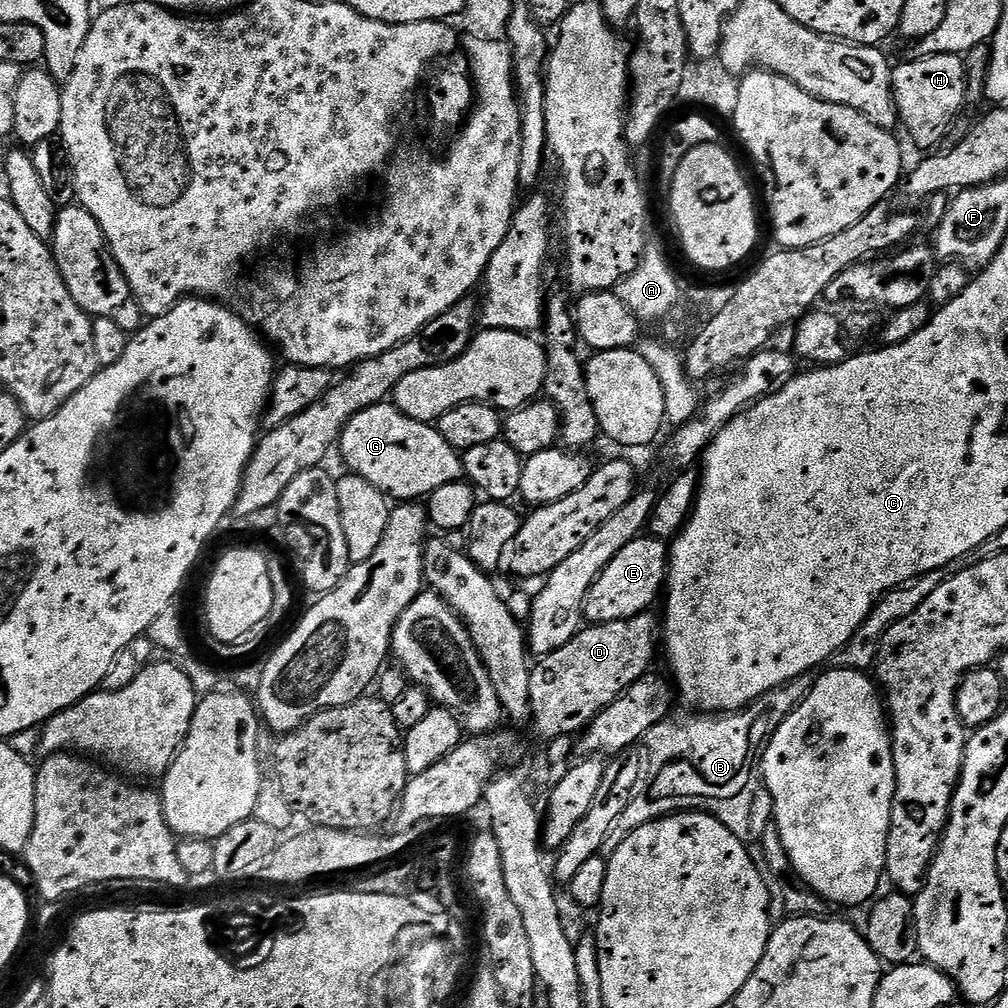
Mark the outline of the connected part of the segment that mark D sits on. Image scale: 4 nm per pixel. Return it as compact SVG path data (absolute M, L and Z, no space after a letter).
M646 611L622 622L581 627L566 646L539 657L530 678L531 723L536 724L545 741L551 742L555 736L572 736L587 728L602 709L646 675L656 648L658 652L658 620L652 615Z

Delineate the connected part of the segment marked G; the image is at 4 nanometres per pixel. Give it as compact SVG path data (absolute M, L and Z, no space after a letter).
M392 402L375 404L350 418L348 425L340 431L339 452L341 458L348 463L349 473L366 478L366 482L378 486L385 496L396 502L423 501L434 490L438 490L438 486L446 486L464 476L461 453L454 446L450 446L446 438L442 438L439 427L424 424L402 414Z

